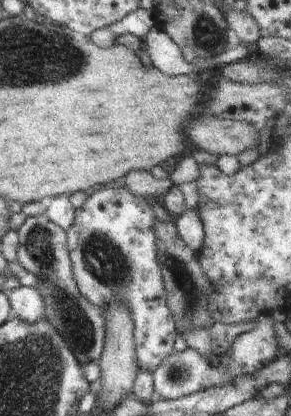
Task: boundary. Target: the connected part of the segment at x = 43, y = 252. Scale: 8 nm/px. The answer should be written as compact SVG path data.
M38 214L36 216L27 216L25 222L21 224L16 232L18 235L18 250L16 262L19 263L21 267L24 267L27 271L29 271L29 273L33 273L33 275L39 277L39 284L35 287L40 291L40 294L43 296L43 301L45 304L44 315L53 324L56 332L59 332L63 336L67 347L69 347L69 349L73 352L73 355L75 355L76 360L80 363L84 375L85 365L87 365L87 363L89 363L90 361L95 361L95 363L97 363L98 359L100 358L101 352L103 351L105 323L103 313L98 307L95 307L95 305L87 301L87 298L79 291L79 288L75 283L75 278L73 277L73 272L70 264L68 245L66 242L66 231L64 229L61 229L61 227L59 227L58 225L55 225L55 223L53 223L45 214Z

